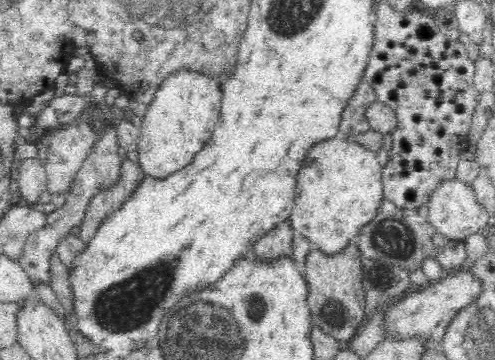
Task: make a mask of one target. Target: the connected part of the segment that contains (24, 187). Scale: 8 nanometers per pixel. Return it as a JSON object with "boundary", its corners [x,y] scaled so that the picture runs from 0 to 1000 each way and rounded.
{"boundary":[[[51,439],[36,464],[36,531],[44,558],[67,569],[93,528],[93,475],[83,444]]]}

